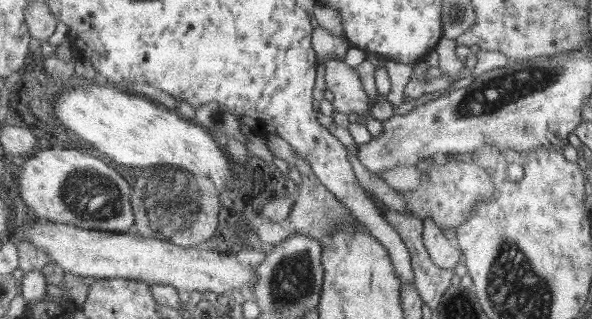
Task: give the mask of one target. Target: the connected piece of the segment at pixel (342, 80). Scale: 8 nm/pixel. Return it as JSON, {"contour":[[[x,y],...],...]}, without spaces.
{"contour":[[[330,56],[325,65],[326,88],[333,92],[334,109],[342,113],[369,115],[374,100],[368,97],[356,67],[347,65],[342,58]]]}

